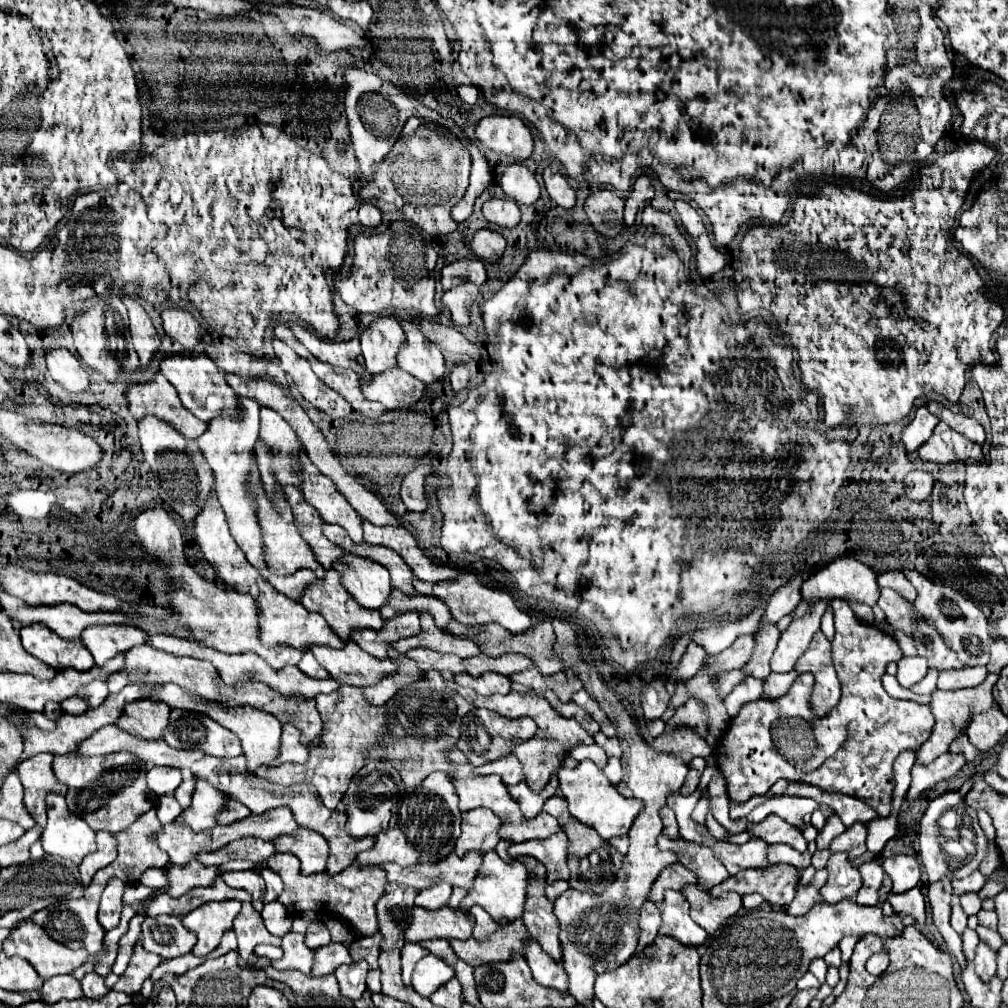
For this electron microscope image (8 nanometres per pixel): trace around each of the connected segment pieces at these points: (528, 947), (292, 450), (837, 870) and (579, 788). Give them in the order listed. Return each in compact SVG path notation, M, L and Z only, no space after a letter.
M526 940L524 942L524 958L534 974L534 980L542 986L552 986L556 990L568 992L568 976L564 972L564 968L560 964L556 964L554 960L550 960L550 956L546 956L546 952L542 952L540 944L534 940Z
M260 408L260 438L262 444L274 452L274 462L272 462L272 472L280 480L280 484L292 484L298 486L298 476L292 470L294 464L298 464L298 446L300 440L294 434L294 430L286 424L286 420L270 410L270 408Z
M834 852L828 860L828 882L820 888L820 896L828 904L836 904L844 898L854 898L862 886L860 872L852 866L846 852Z
M584 760L574 770L560 768L558 780L560 780L560 792L568 802L568 810L578 822L594 828L598 832L598 836L602 836L602 840L628 836L628 830L630 830L634 818L642 810L642 802L636 798L622 796L616 790L616 786L608 782L608 778L602 774L602 770L594 762Z

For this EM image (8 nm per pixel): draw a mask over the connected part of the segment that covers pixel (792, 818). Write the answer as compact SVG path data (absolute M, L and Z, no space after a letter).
M772 796L768 802L756 806L750 814L746 814L746 820L752 824L762 822L766 816L776 814L780 816L784 822L788 822L792 828L800 830L807 841L813 841L818 835L818 830L804 822L804 816L810 816L814 810L824 812L826 820L834 814L834 810L826 804L818 804L816 800L810 798L800 798L800 796Z

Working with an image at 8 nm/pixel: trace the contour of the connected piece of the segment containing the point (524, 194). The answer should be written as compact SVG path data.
M512 164L500 178L506 198L518 204L534 204L540 198L540 184L536 176L522 164Z

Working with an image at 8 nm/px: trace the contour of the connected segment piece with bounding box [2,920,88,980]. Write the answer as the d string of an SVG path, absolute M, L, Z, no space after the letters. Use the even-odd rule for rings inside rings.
M22 920L20 926L12 928L2 950L6 956L18 954L26 958L44 980L56 974L72 974L88 958L88 952L70 950L48 938L44 928L32 920Z

